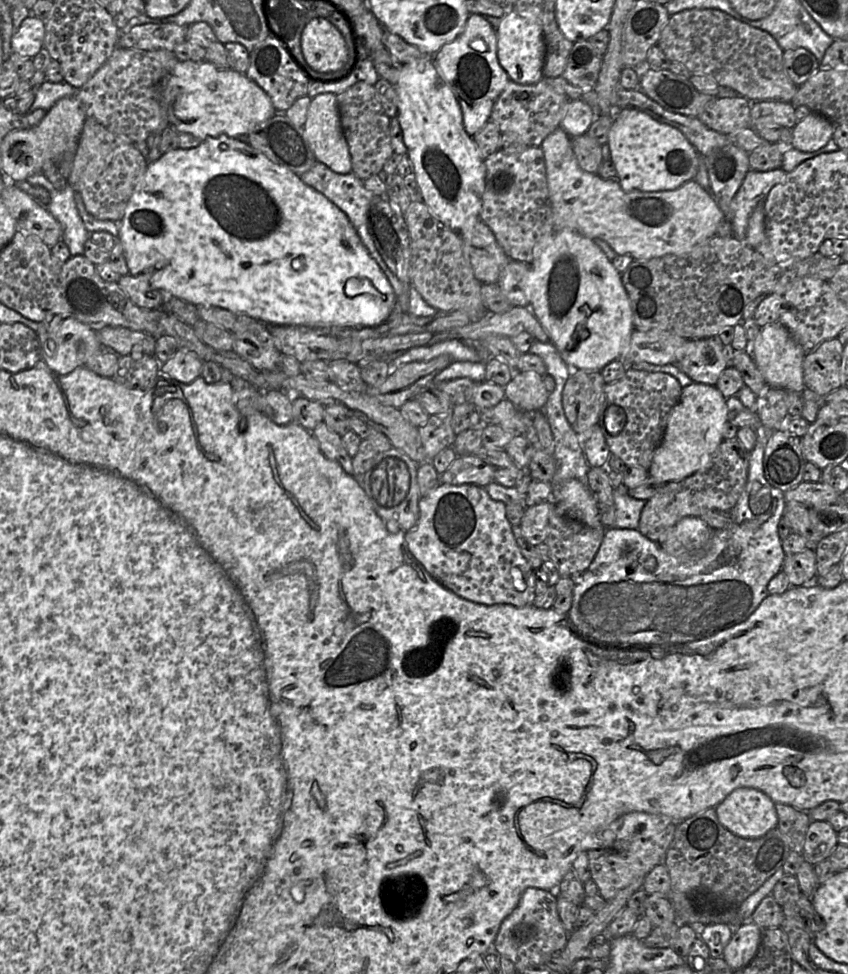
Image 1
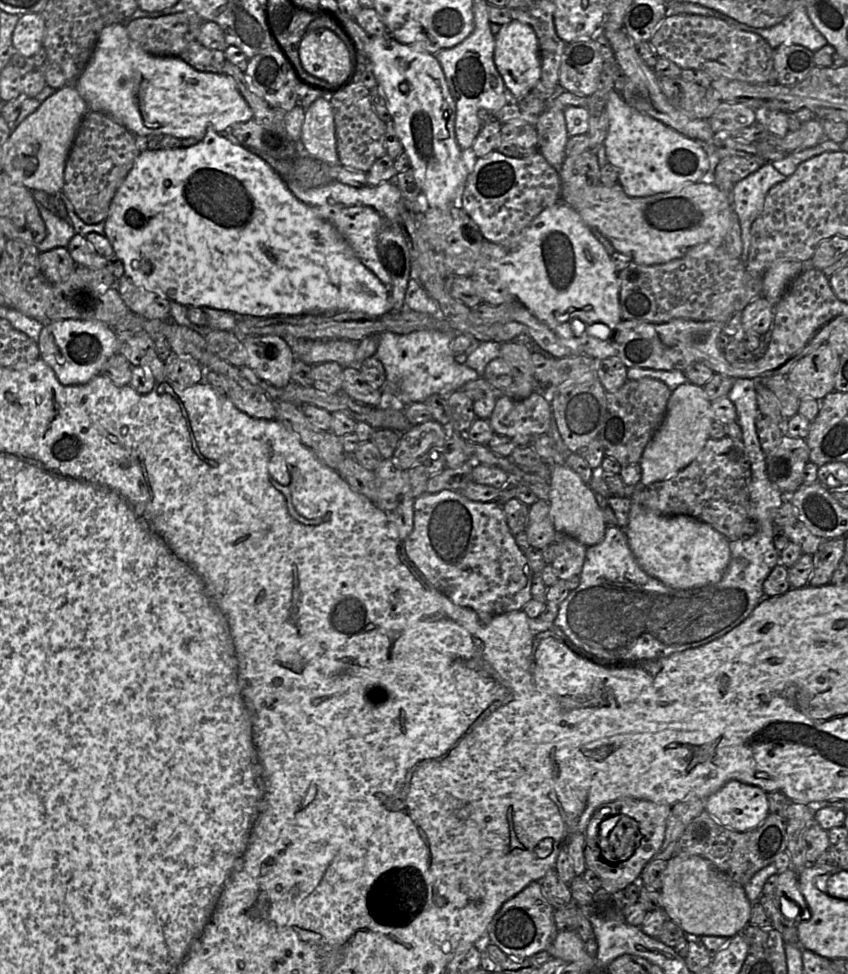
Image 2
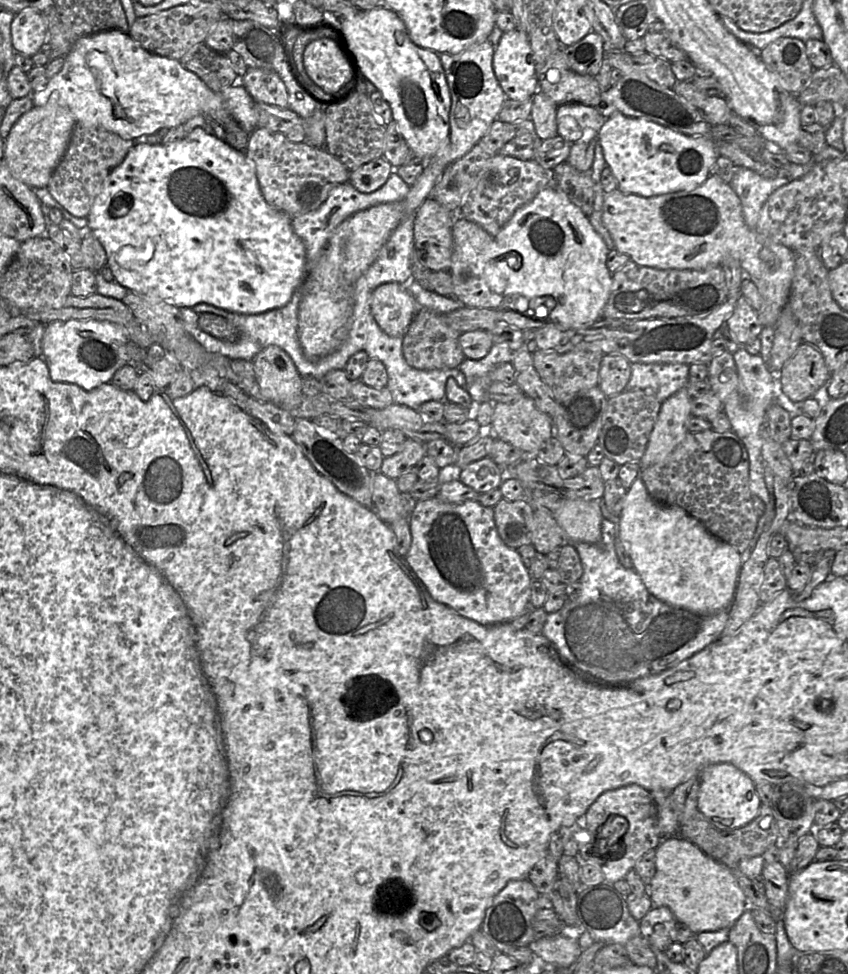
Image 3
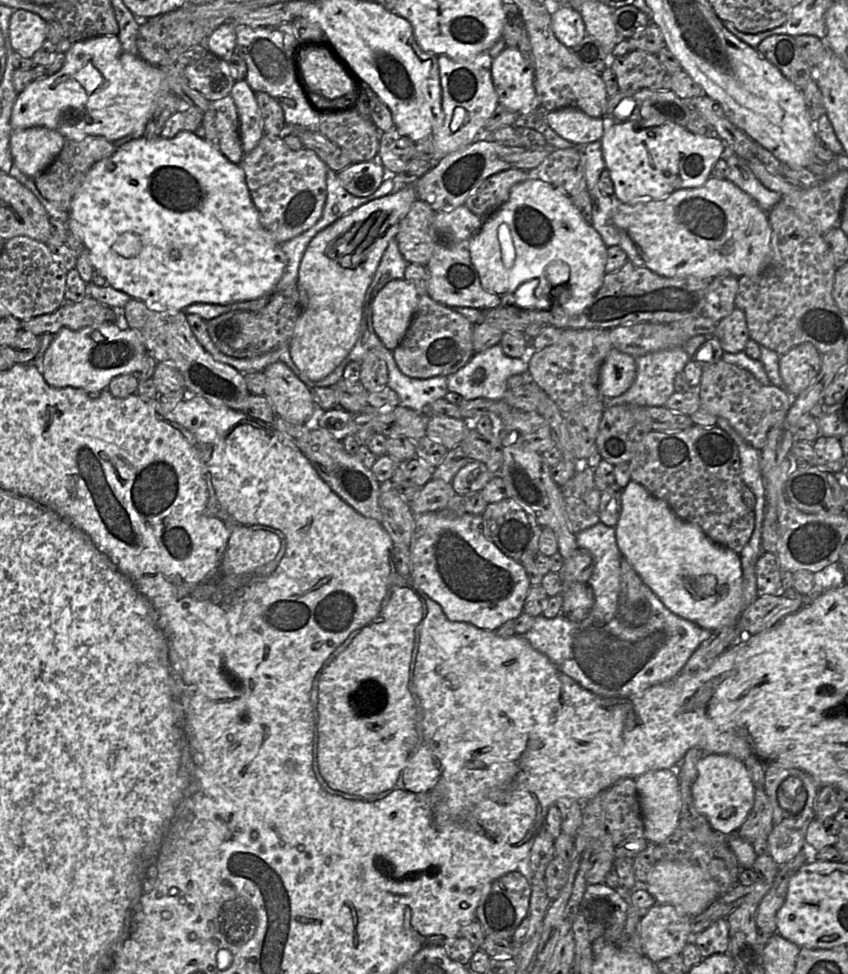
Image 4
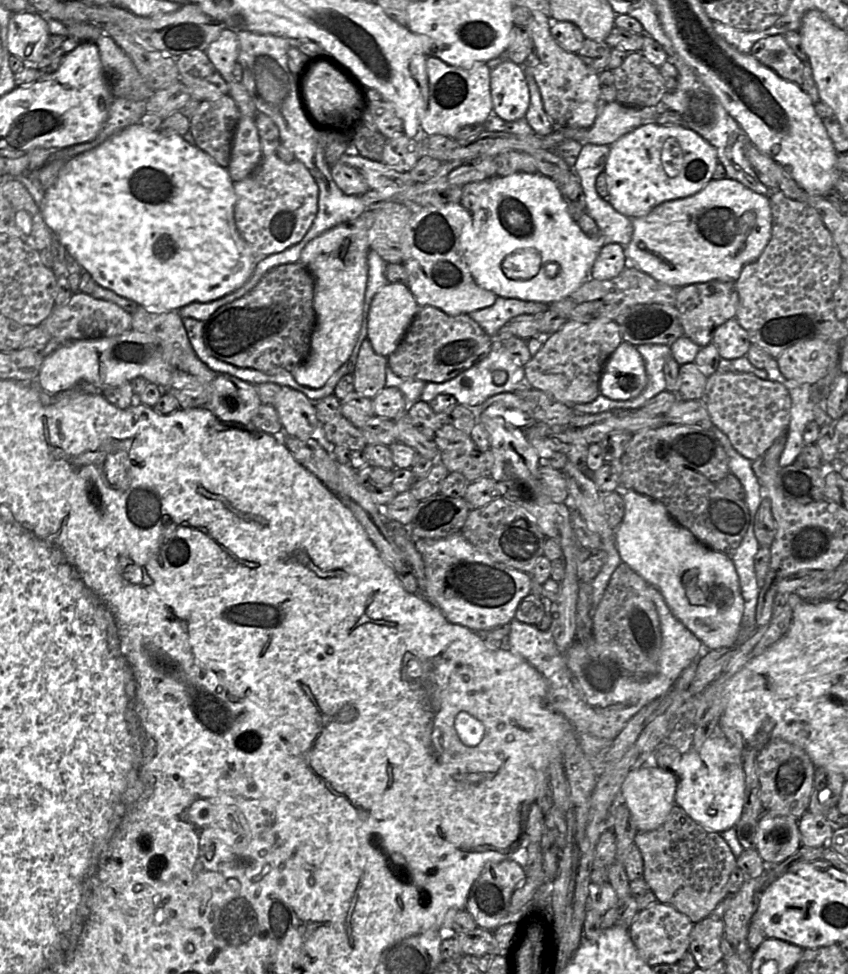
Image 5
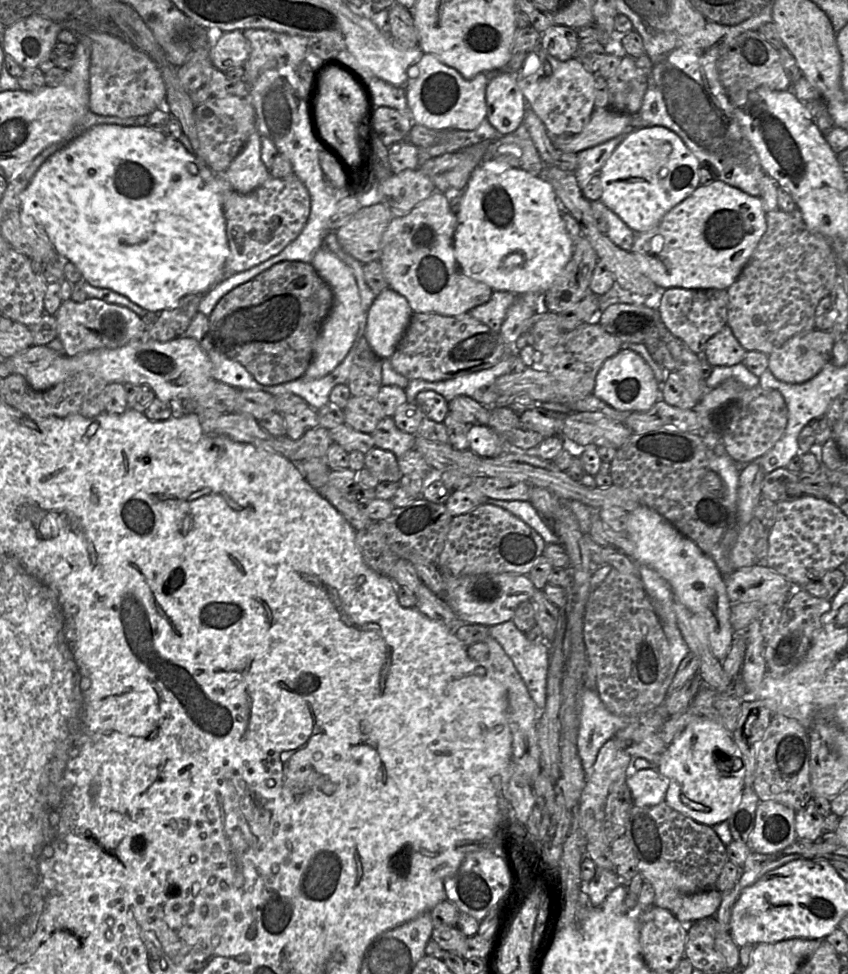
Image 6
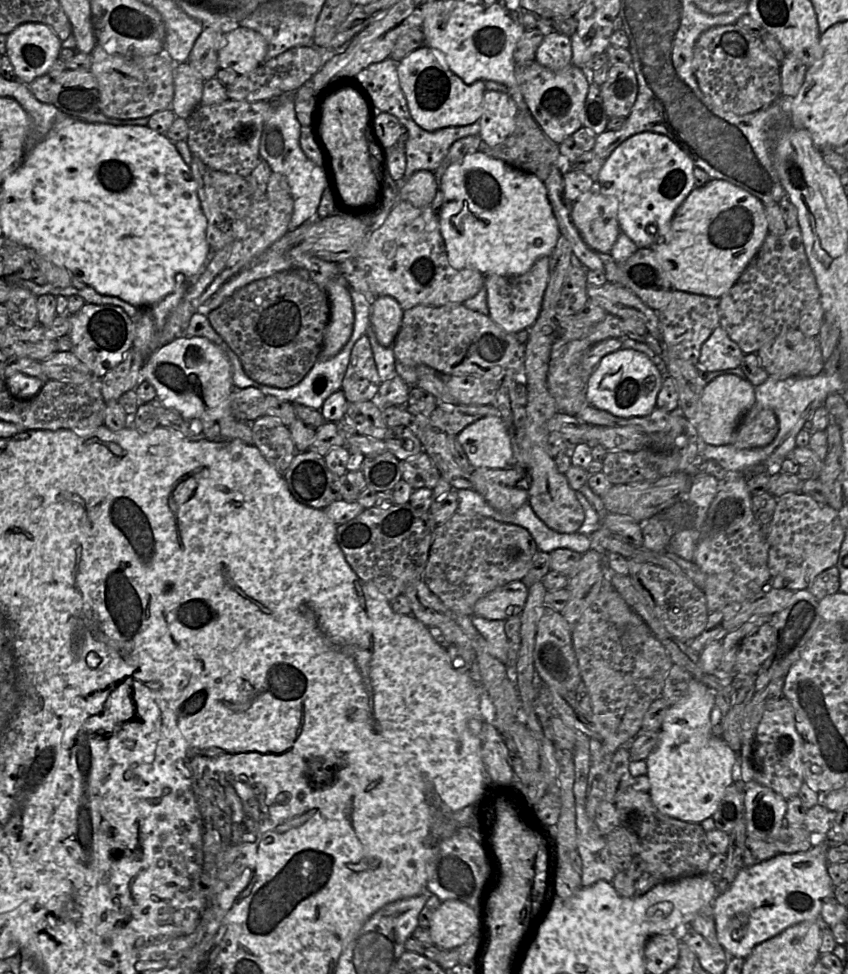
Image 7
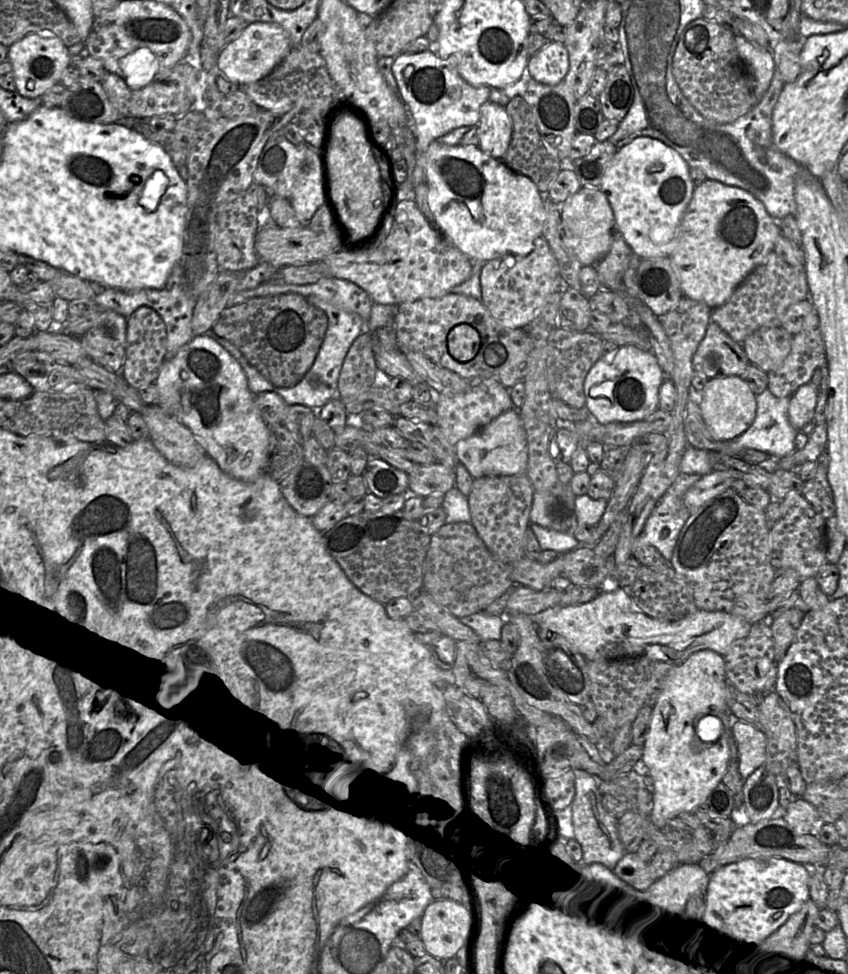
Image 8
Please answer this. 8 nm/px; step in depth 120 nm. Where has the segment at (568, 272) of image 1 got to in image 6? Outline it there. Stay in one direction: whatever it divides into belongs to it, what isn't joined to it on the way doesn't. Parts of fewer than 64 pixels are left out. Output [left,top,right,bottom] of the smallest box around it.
[454,160,573,294]

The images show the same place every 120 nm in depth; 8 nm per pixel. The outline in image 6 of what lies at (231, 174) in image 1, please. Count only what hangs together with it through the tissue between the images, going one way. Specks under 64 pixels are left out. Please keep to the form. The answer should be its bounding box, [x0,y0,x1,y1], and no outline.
[20,124,412,358]

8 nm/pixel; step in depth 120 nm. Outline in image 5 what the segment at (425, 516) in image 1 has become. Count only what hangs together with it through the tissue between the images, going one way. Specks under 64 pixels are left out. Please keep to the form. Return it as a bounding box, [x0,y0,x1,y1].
[415,532,531,632]

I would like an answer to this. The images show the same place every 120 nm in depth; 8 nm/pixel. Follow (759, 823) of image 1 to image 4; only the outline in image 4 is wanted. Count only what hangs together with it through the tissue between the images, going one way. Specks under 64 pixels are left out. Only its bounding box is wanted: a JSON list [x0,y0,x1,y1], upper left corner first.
[691,754,755,834]

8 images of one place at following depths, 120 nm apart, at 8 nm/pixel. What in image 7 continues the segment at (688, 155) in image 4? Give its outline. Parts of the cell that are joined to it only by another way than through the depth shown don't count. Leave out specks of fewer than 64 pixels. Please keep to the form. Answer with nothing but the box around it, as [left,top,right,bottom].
[595,132,695,248]

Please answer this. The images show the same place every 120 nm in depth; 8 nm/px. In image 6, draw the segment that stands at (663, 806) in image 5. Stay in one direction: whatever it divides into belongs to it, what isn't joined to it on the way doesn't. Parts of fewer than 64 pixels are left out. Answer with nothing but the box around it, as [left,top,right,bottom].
[626,767,668,806]

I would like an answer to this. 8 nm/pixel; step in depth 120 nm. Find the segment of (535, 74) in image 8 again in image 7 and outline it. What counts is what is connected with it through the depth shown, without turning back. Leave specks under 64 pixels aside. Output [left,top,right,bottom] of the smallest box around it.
[535,32,572,71]

